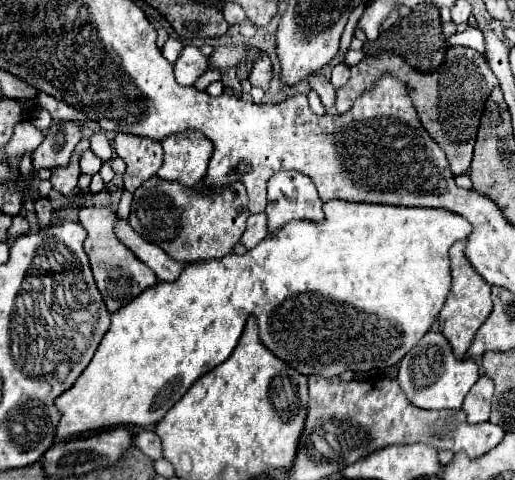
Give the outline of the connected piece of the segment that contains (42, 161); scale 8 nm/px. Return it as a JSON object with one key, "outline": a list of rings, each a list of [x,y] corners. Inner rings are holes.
{"outline":[[[73,121],[51,123],[43,143],[33,151],[33,171],[65,167],[73,155],[75,145],[81,141],[81,127]]]}

